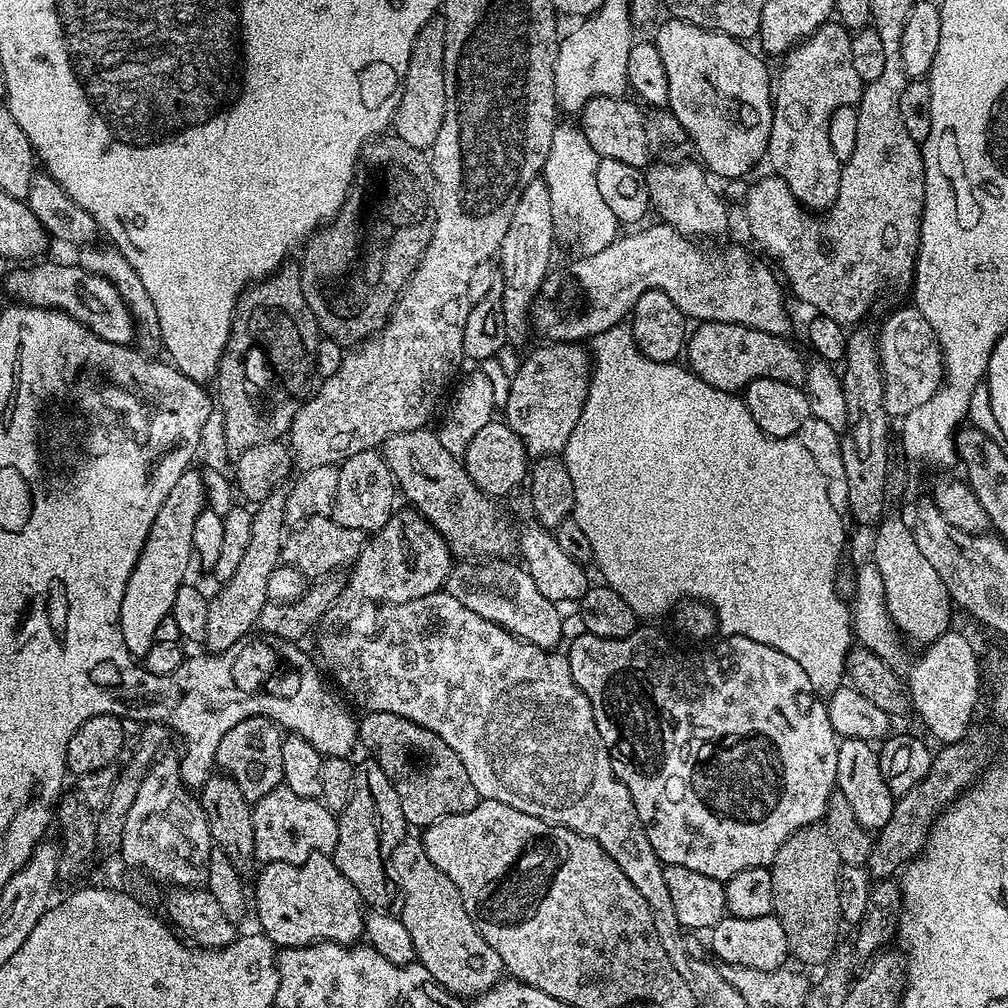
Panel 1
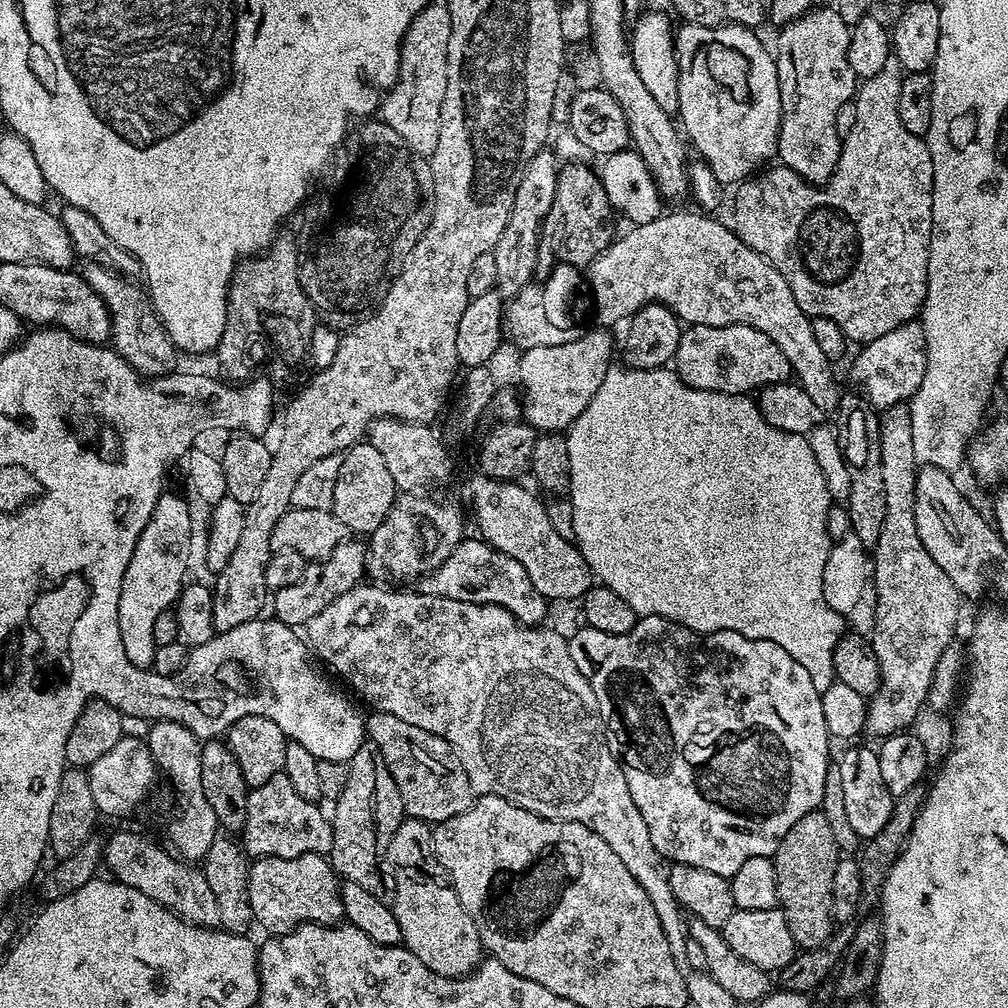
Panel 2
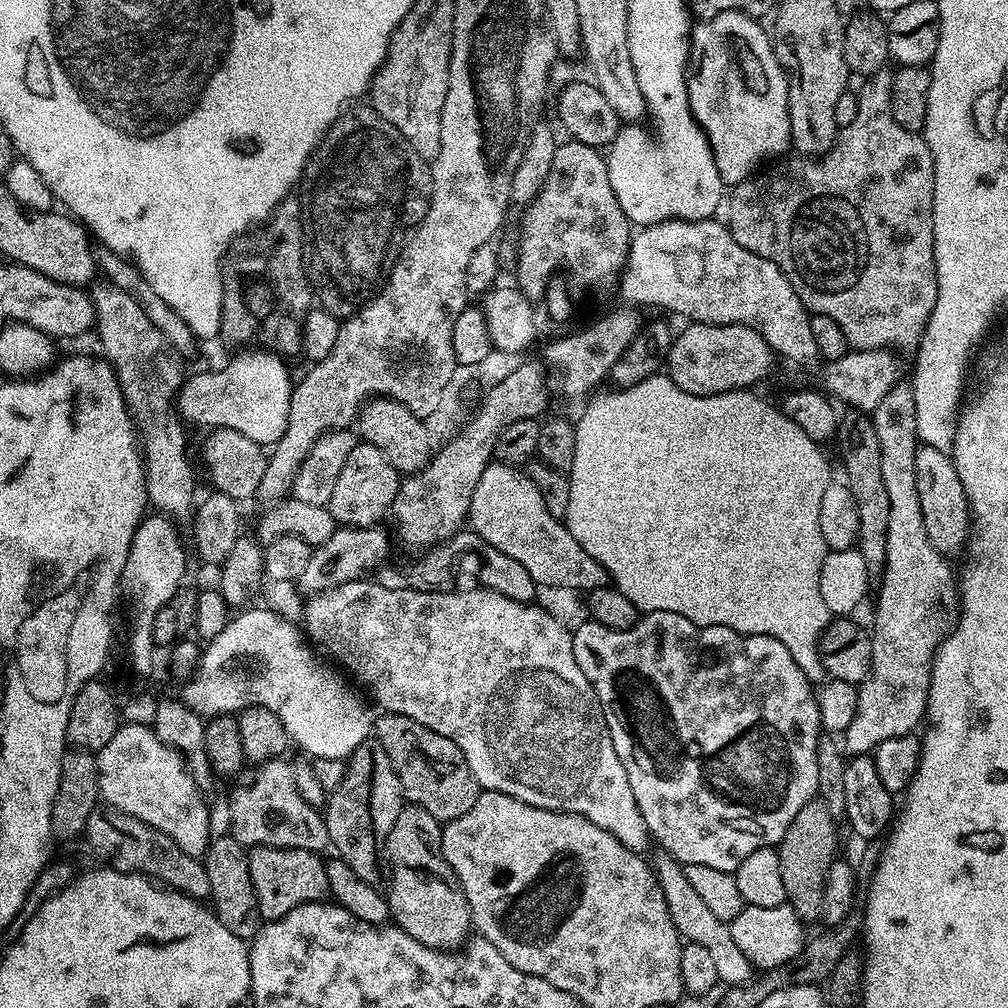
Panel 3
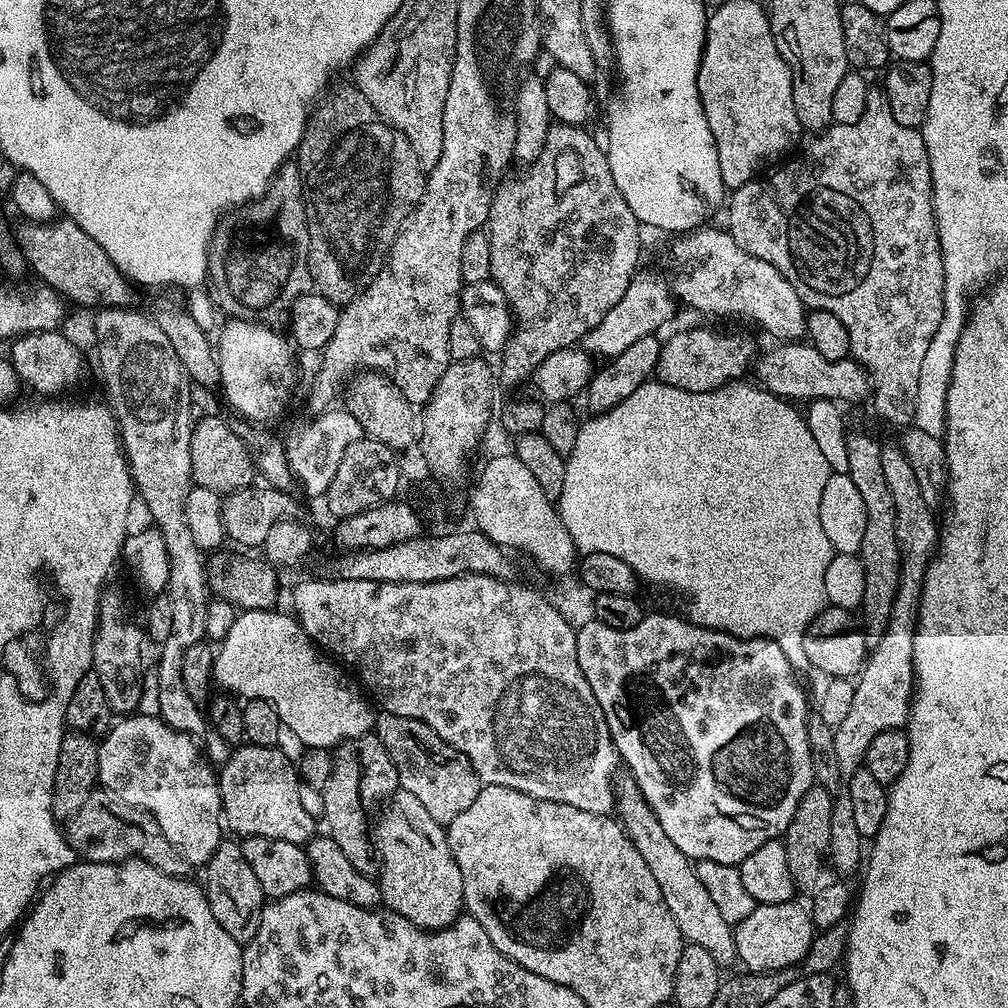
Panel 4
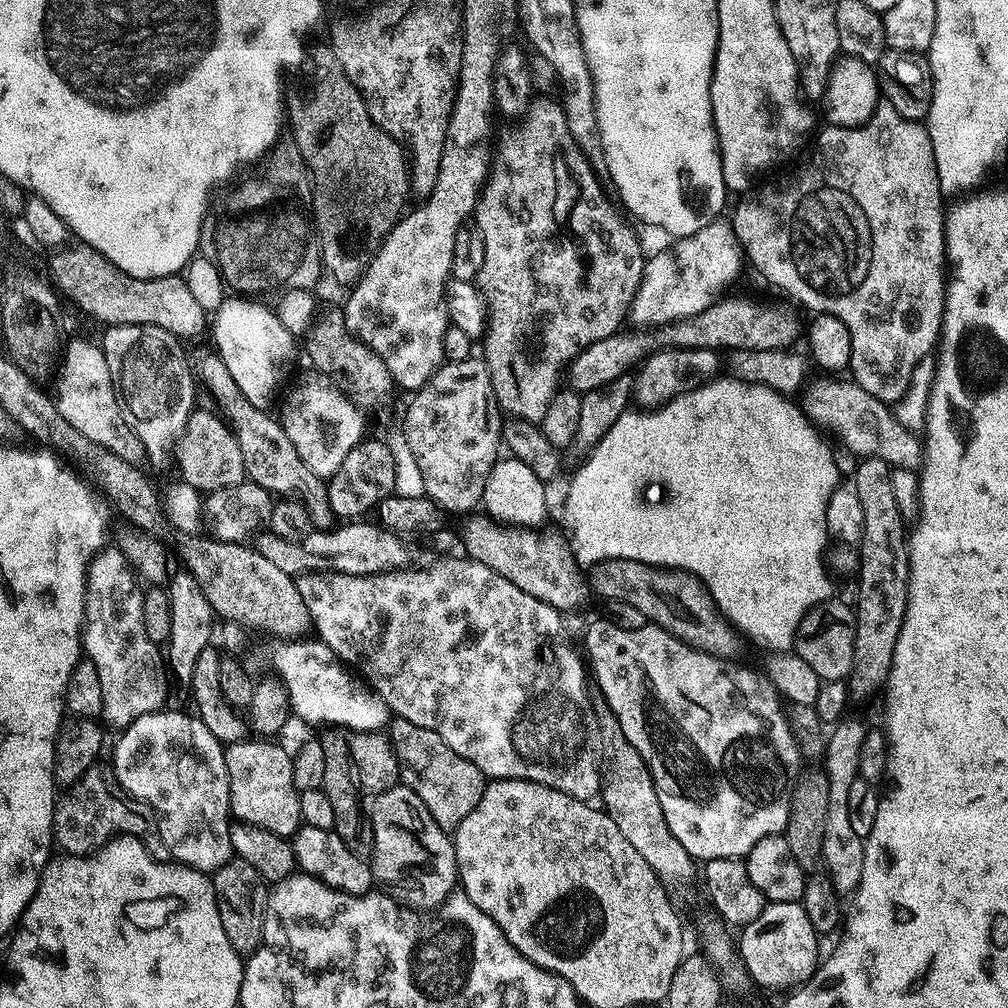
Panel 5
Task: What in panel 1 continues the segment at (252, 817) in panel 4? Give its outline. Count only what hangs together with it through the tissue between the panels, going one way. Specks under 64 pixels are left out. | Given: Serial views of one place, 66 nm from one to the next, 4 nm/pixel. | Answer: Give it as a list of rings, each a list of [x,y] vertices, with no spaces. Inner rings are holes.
[[[283,786],[270,790],[262,799],[252,804],[254,818],[255,859],[270,862],[301,864],[310,854],[331,854],[338,842],[337,817],[320,800],[302,798],[294,790]]]

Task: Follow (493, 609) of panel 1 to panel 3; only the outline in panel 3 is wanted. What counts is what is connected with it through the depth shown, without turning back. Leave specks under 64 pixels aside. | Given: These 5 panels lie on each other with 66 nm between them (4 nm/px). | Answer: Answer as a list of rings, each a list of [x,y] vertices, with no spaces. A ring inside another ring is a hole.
[[[461,530],[435,548],[417,555],[413,564],[392,564],[379,569],[378,582],[390,590],[422,590],[423,592],[451,592],[457,587],[456,568],[476,568],[479,587],[489,588],[498,594],[506,594],[514,602],[531,604],[536,598],[537,584],[525,566],[514,558],[495,549],[473,530]]]

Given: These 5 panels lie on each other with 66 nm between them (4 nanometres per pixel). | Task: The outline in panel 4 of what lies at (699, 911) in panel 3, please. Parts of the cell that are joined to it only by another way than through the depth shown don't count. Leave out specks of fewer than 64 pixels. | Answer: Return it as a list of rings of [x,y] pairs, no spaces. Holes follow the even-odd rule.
[[[627,770],[621,771],[615,777],[614,791],[615,815],[624,825],[624,832],[630,838],[630,842],[634,842],[634,850],[638,850],[646,866],[650,866],[650,874],[654,874],[654,882],[658,882],[662,898],[666,898],[666,910],[674,914],[674,922],[678,922],[678,930],[683,934],[685,941],[703,946],[718,965],[735,965],[736,933],[733,925],[728,924],[726,918],[722,918],[722,913],[718,910],[718,906],[714,906],[706,886],[698,882],[695,863],[689,860],[686,854],[682,854],[682,850],[678,850],[674,842],[670,842],[666,830],[662,830],[654,810],[650,810],[646,798],[640,792],[635,776]]]

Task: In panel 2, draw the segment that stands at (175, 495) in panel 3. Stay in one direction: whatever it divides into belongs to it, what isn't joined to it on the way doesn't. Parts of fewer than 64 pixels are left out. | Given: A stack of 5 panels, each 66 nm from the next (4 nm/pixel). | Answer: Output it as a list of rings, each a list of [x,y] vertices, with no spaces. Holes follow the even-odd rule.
[[[91,262],[83,266],[84,280],[96,294],[102,297],[108,307],[112,319],[111,347],[116,349],[119,356],[126,358],[126,362],[135,372],[139,372],[145,378],[169,375],[177,367],[178,350],[168,337],[168,331],[161,324],[145,289],[139,283],[127,280],[118,272],[106,270],[106,266],[98,266]]]

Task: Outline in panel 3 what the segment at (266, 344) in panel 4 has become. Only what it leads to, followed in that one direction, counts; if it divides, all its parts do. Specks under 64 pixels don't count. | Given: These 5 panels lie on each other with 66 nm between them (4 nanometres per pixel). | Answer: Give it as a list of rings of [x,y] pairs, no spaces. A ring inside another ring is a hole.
[[[275,351],[237,352],[240,353],[216,373],[200,372],[185,379],[174,401],[179,419],[193,420],[204,430],[236,428],[238,434],[246,434],[246,438],[258,445],[275,446],[282,434],[286,434],[294,380],[288,377],[288,368],[284,365],[287,363]]]

